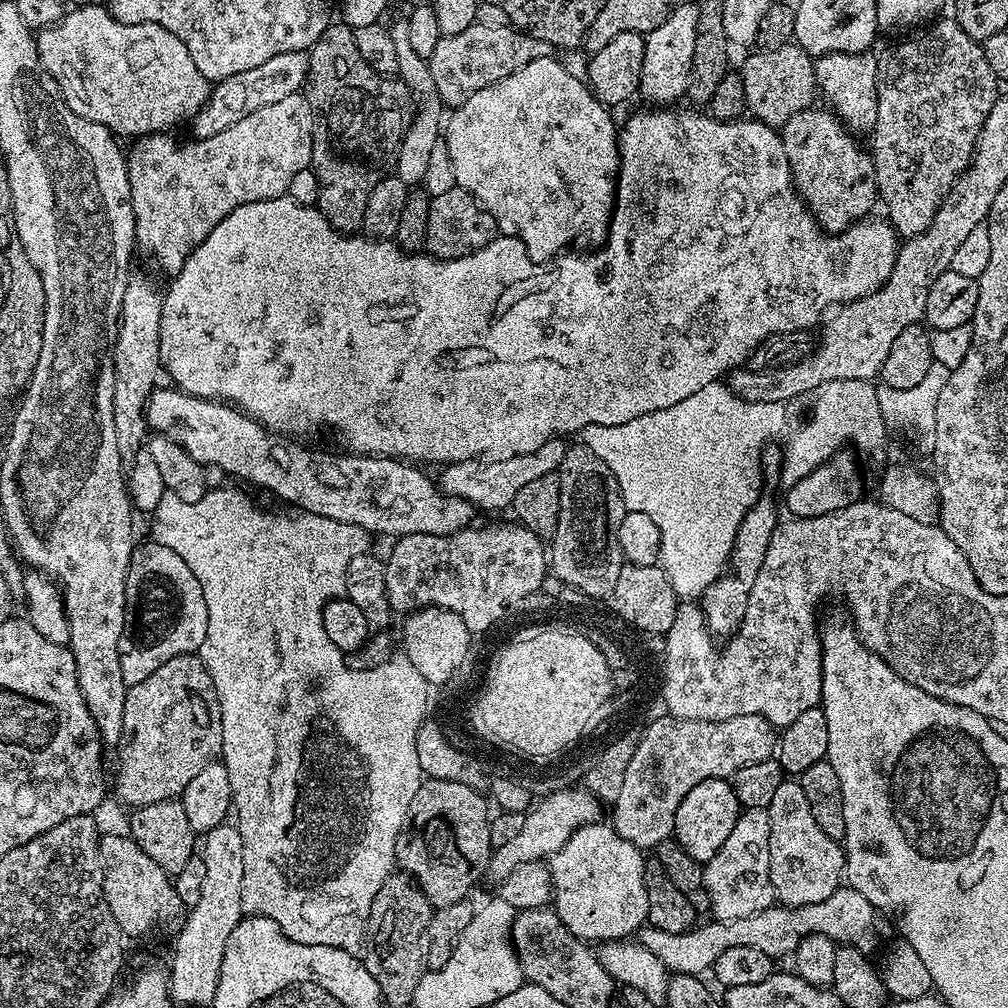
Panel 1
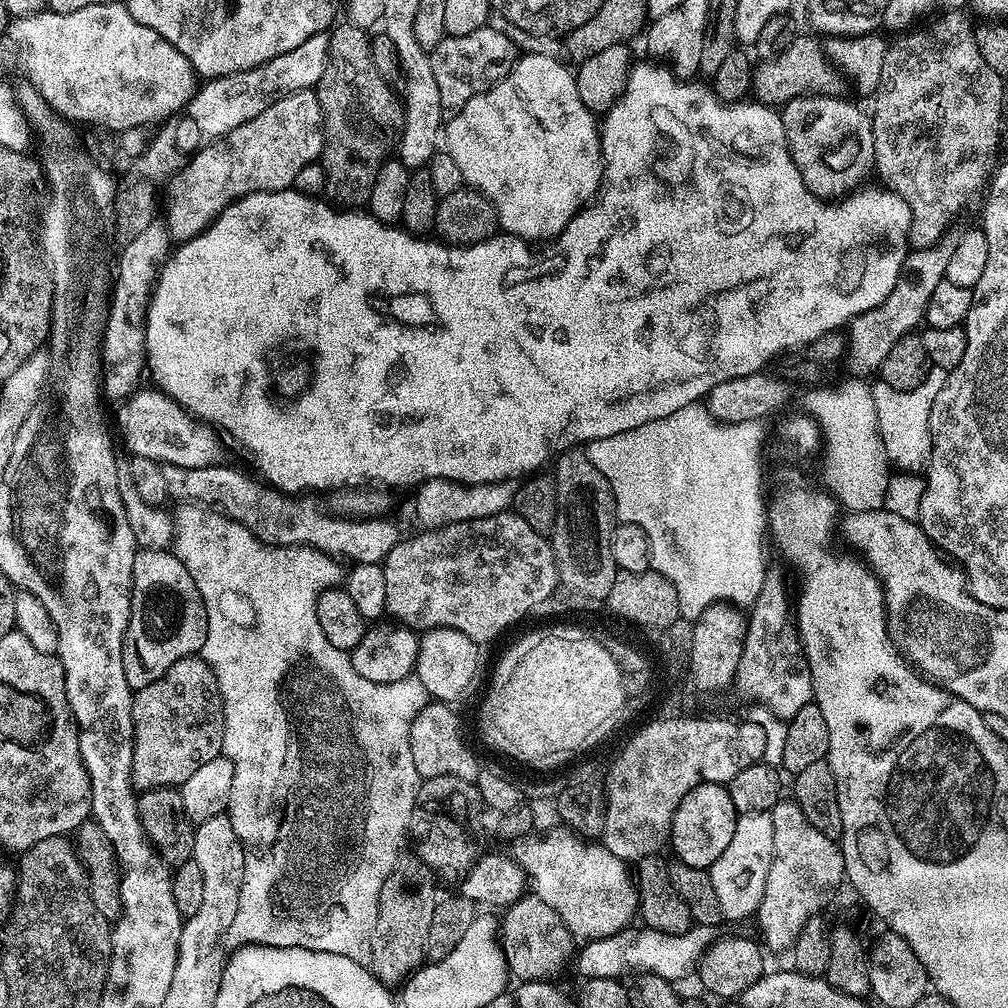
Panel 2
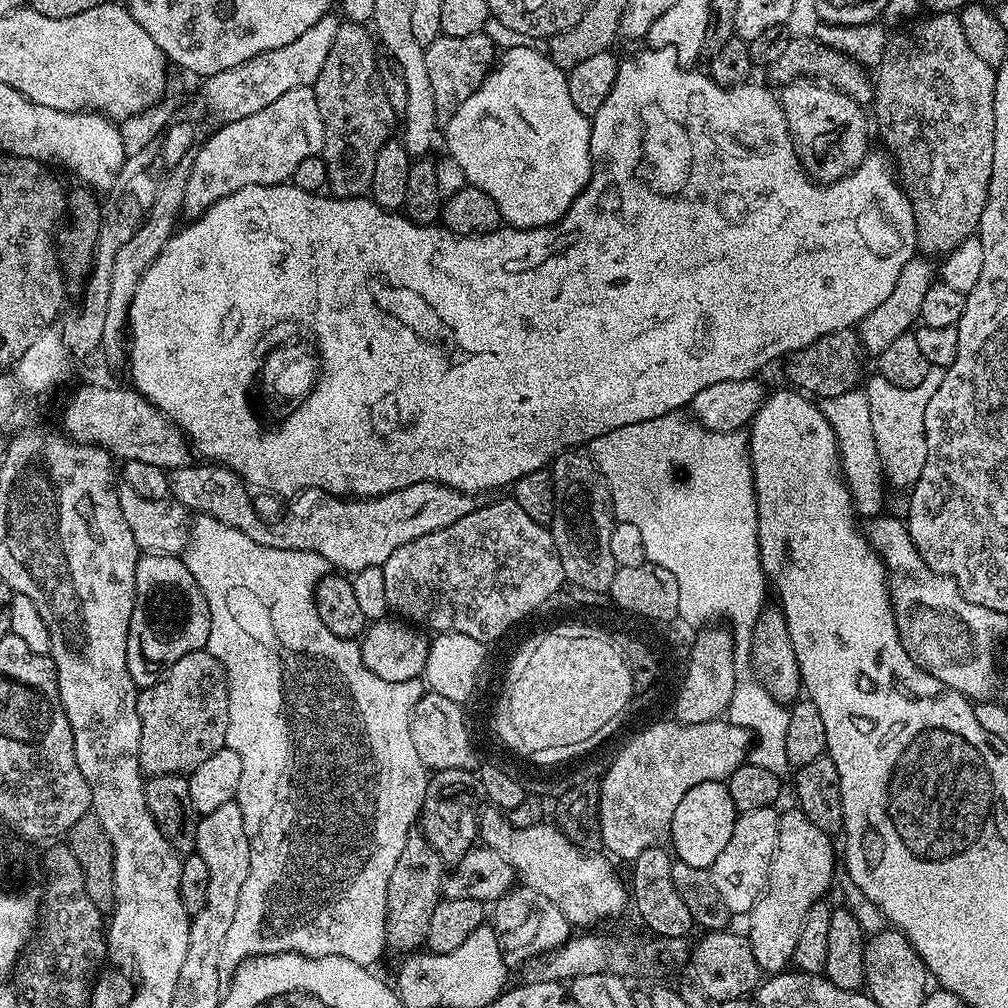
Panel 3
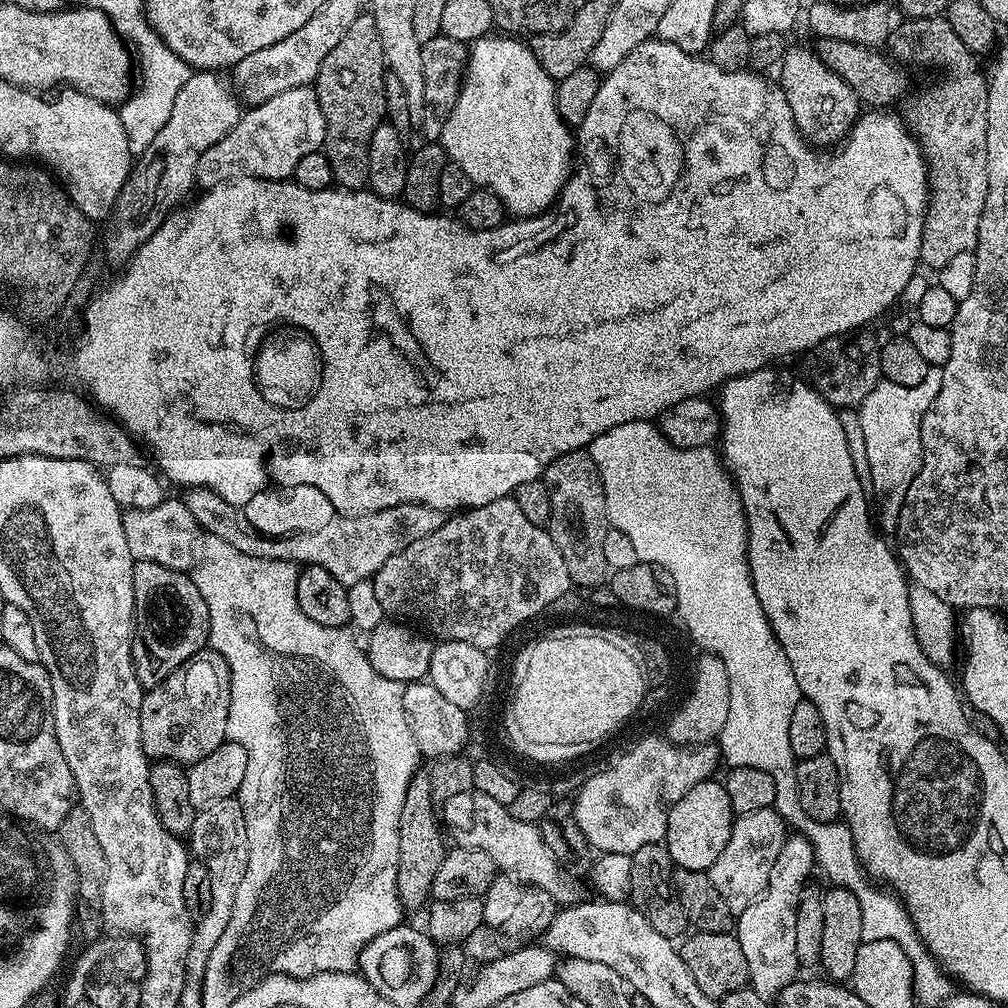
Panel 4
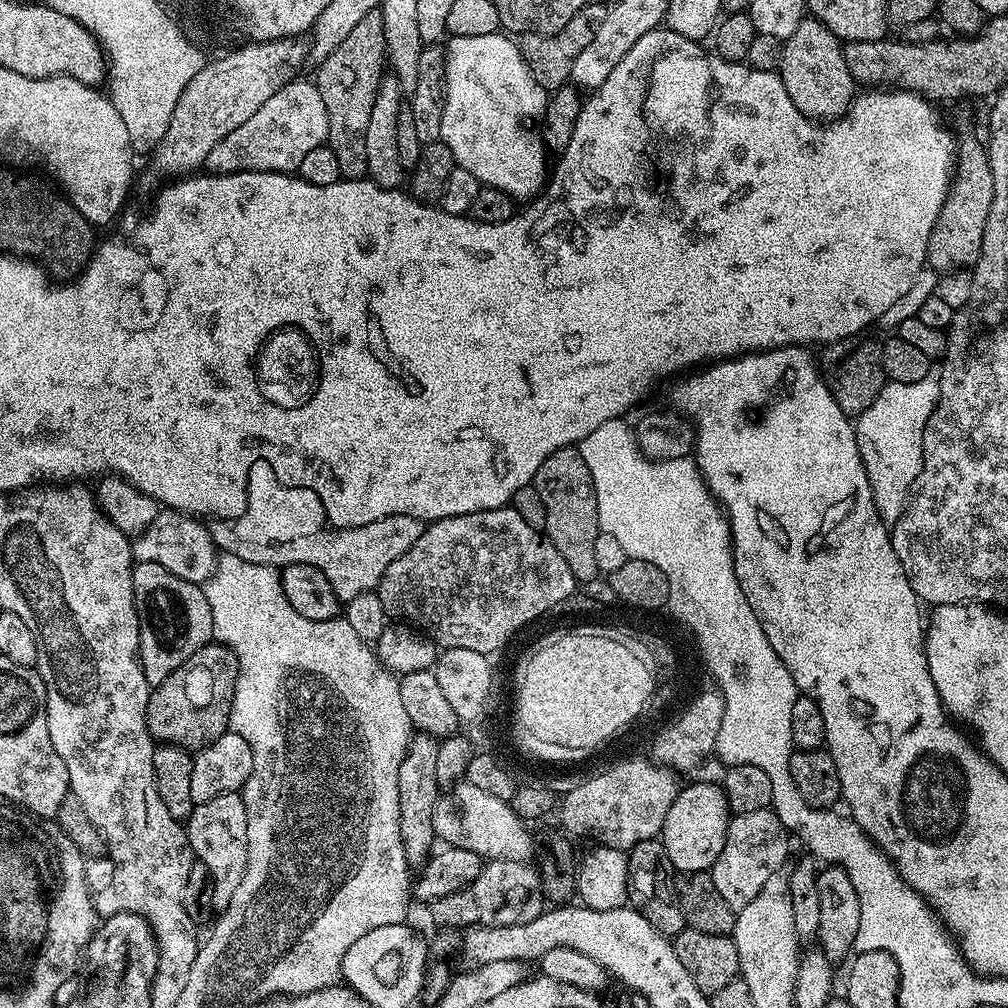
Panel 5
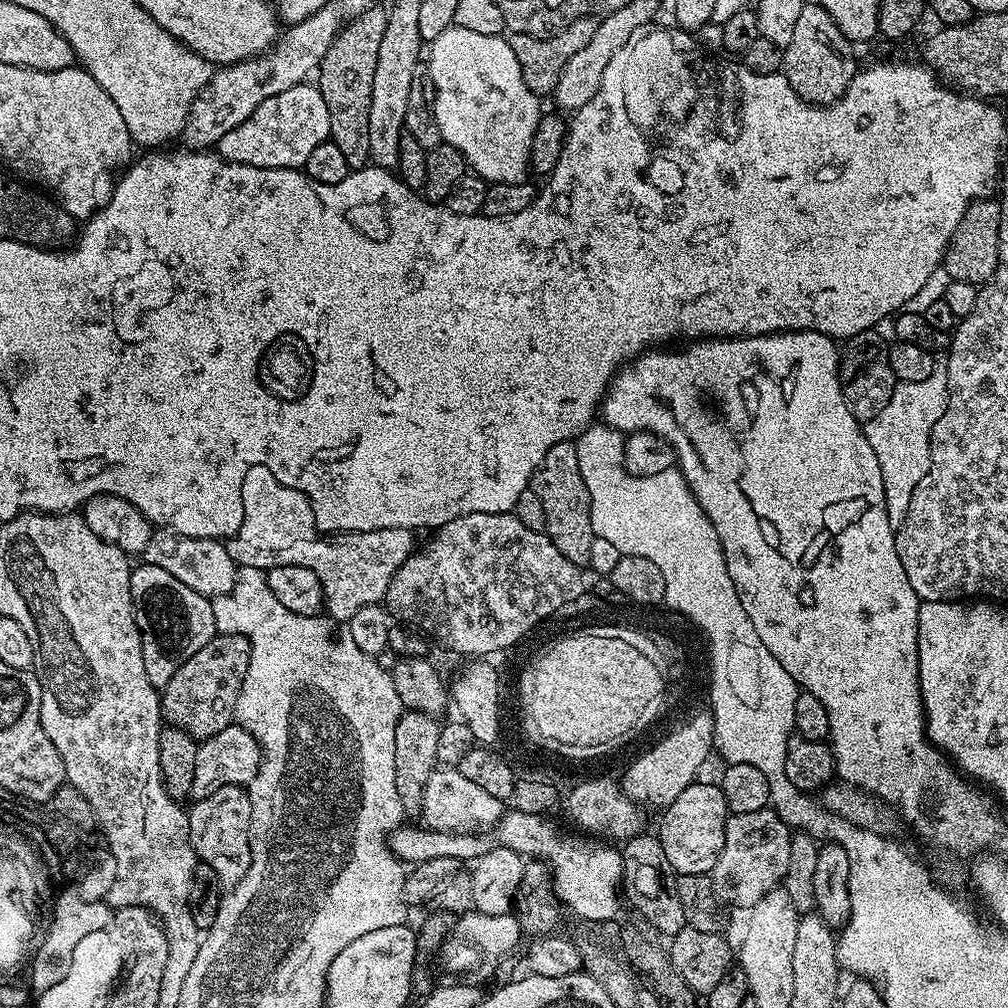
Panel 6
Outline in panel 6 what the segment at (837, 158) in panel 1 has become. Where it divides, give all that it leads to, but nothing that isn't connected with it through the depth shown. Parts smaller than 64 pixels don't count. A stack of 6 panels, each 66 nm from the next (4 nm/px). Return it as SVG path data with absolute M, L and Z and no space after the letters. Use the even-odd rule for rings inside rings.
M805 2L794 26L794 38L782 49L782 74L802 100L811 104L830 105L844 97L846 86L850 86L856 77L858 63L852 48L853 41L848 40L842 30L838 30L838 22L834 22L834 18L822 10L819 2Z

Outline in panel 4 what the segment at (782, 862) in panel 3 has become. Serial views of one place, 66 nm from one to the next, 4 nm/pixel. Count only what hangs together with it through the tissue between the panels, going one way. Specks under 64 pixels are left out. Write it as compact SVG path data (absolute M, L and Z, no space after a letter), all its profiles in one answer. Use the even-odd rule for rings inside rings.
M792 834L785 839L778 858L774 858L774 870L770 870L770 882L764 895L742 910L734 920L734 935L746 954L746 966L750 986L769 1002L775 1001L786 985L797 979L802 965L794 950L794 926L798 898L809 883L812 868L817 867L812 843L804 836Z

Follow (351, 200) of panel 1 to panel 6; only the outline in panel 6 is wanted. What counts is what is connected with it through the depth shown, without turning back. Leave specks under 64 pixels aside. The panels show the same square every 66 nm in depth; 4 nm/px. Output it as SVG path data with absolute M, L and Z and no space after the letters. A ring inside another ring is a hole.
M372 5L351 17L334 38L318 69L318 87L330 110L329 137L346 157L349 169L363 168L370 160L370 90L374 86L374 66L378 66L378 46L386 34L388 8Z

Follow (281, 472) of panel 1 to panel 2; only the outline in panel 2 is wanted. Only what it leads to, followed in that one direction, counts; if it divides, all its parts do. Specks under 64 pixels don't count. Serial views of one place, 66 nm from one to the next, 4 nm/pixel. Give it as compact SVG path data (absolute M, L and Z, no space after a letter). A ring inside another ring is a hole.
M137 390L123 403L122 432L128 443L127 451L132 456L150 458L178 467L210 467L219 465L224 448L211 428L211 423L197 418L177 400L172 400L165 392ZM193 416L193 417L192 417ZM198 419L198 420L195 420ZM206 423L206 424L203 424Z

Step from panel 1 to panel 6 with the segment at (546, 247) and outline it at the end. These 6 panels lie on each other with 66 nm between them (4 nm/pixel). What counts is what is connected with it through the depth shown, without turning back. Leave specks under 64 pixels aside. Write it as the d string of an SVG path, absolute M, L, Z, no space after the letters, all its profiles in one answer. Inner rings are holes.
M453 26L442 30L438 38L431 40L429 48L432 49L426 52L426 76L434 93L431 97L432 113L441 141L462 153L465 165L488 184L525 183L530 176L528 155L542 115L542 100L526 86L518 60L514 58L514 50L510 50L507 39L503 35L477 34Z

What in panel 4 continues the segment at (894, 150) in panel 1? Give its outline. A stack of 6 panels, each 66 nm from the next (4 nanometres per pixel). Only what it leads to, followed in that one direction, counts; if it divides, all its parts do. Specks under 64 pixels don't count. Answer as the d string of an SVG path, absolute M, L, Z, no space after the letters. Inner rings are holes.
M947 15L905 19L903 23L893 27L892 37L887 42L891 59L904 66L913 64L916 68L937 68L944 72L917 96L909 95L903 101L902 111L902 119L920 143L928 166L930 191L920 258L923 267L939 270L958 254L973 251L978 242L978 222L982 222L988 193L986 130L989 77L980 73L977 57L962 46Z

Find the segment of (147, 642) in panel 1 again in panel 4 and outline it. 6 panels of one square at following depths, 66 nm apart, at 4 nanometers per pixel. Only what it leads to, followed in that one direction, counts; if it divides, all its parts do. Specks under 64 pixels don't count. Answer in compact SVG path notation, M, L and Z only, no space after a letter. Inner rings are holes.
M135 561L134 606L136 635L132 641L132 661L136 677L144 689L161 684L176 668L205 651L210 630L210 610L206 598L198 594L191 575L158 566L158 562Z

